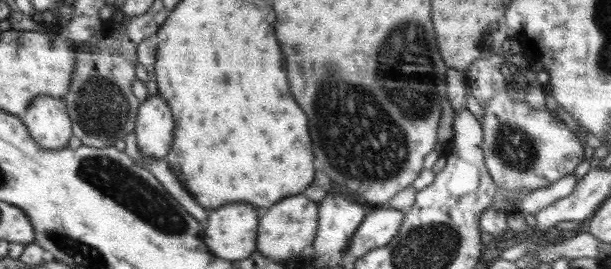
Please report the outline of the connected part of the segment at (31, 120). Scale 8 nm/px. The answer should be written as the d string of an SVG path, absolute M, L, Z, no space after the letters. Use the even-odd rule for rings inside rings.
M52 95L37 96L23 116L34 141L43 149L66 148L69 139L73 137L71 118L62 98Z

